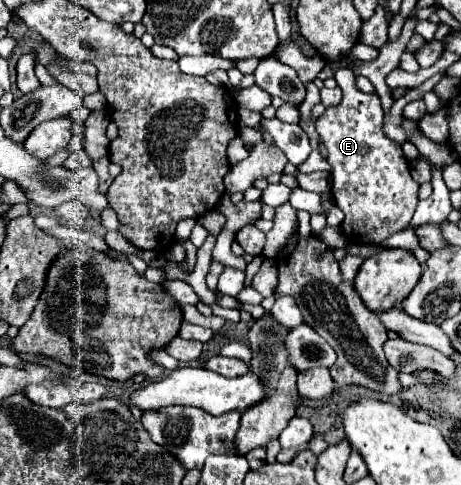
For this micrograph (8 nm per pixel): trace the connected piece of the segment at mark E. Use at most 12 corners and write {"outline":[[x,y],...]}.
{"outline":[[349,68],[316,120],[340,228],[382,244],[410,224],[420,184],[384,134],[378,94]]}

